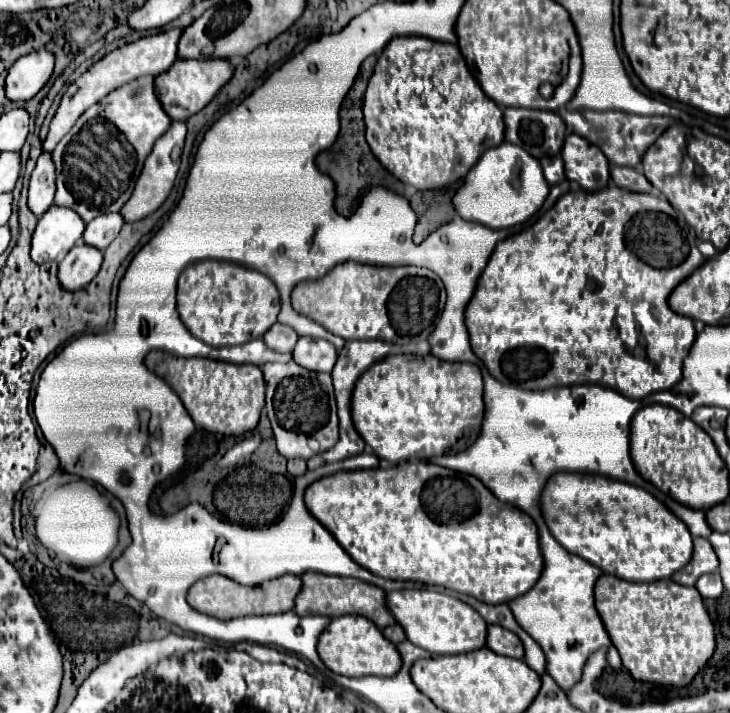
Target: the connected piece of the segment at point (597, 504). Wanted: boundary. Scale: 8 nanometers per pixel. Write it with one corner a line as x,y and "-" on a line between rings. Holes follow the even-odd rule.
555,472
549,476
549,484
545,484
539,504
545,524
549,524
553,538
565,550
621,580
653,582
671,578
693,554
693,538
687,526
653,494
633,484
597,474
-
601,522
603,546
591,546
599,534

